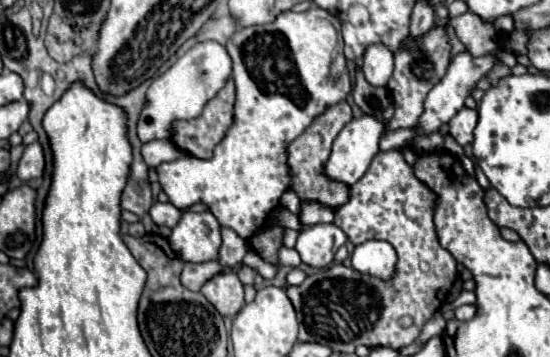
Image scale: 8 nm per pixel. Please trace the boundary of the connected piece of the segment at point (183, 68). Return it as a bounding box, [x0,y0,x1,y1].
[137,40,231,142]

